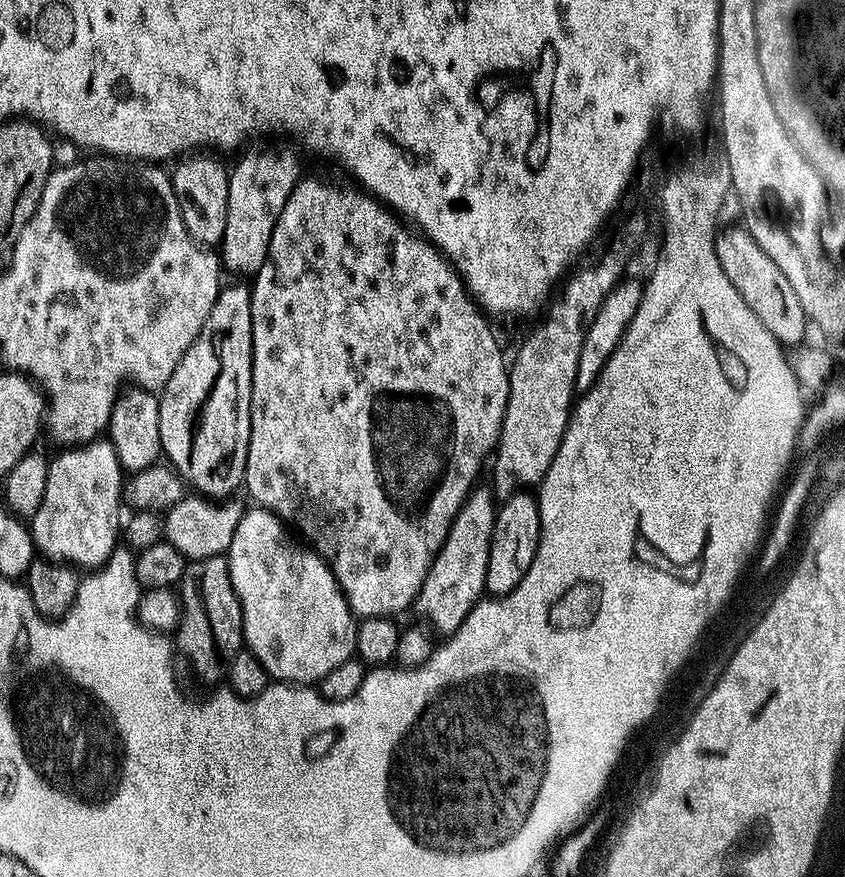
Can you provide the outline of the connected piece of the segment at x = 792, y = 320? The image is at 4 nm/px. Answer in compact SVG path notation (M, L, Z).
M747 227L728 228L723 232L724 229L715 237L714 247L716 258L722 266L726 278L730 278L730 282L736 287L738 294L742 294L746 306L750 306L750 310L754 310L754 314L758 314L762 326L766 326L766 330L770 330L770 334L774 334L774 338L779 340L781 345L803 345L800 343L804 340L804 331L810 328L810 321L802 310L802 302L798 302L798 294L794 294L794 286L790 286L789 273L782 271L776 265L774 258L768 256L768 253L764 251L764 247L752 237L752 233Z

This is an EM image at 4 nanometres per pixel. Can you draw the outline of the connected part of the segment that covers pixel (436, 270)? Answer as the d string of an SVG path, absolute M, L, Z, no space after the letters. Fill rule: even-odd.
M301 178L294 186L286 206L282 206L282 214L278 214L266 262L251 281L250 442L243 487L248 488L252 495L253 505L265 508L284 521L285 525L295 529L328 564L353 616L391 617L396 614L392 612L413 607L422 582L434 562L436 551L448 537L450 526L464 504L464 499L479 481L476 479L480 476L480 460L487 461L500 441L502 418L506 414L508 401L509 365L488 325L489 317L474 303L463 280L445 260L440 249L423 235L415 231L407 232L404 229L405 221L381 204L375 196L359 187L351 187L339 188L324 180Z

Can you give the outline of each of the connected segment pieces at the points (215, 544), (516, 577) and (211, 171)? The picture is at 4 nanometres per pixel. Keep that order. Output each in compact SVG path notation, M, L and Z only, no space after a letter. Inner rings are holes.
M188 494L182 502L170 506L167 512L163 513L162 536L167 544L181 552L188 562L224 556L245 511L245 505L240 505L236 498L225 498L217 502L198 494Z
M521 490L497 507L494 530L490 538L490 562L486 562L485 593L489 597L499 598L510 594L526 578L534 554L538 554L540 541L540 505L537 497Z
M188 154L175 161L176 169L171 169L172 189L176 195L176 201L182 214L182 222L186 226L188 236L201 246L219 245L220 239L224 236L226 230L226 194L228 193L228 173L229 169L224 168L220 160L215 160L215 155L204 154L208 156L196 156L200 154Z

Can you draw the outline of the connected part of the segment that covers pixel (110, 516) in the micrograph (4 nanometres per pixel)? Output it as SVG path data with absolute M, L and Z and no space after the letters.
M104 438L57 453L56 457L53 455L48 461L48 481L46 494L42 494L42 506L38 506L30 521L32 541L36 544L37 553L54 564L66 564L77 570L103 568L116 551L118 537L122 532L120 508L122 509L125 473L120 467L114 446Z

